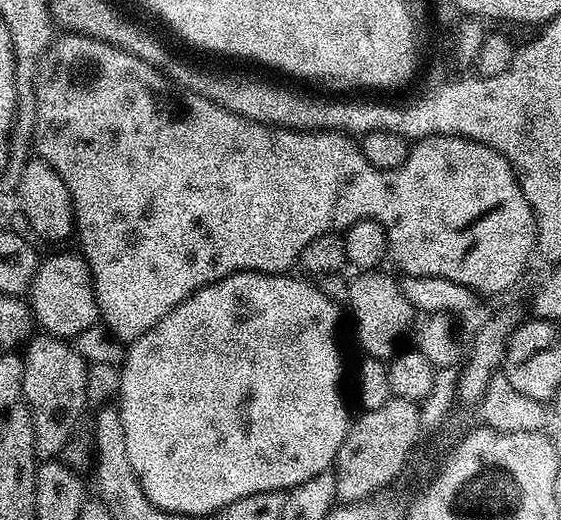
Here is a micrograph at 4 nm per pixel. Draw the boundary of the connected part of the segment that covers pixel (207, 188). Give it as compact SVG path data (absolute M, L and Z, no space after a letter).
M64 33L64 34L61 34L61 36L62 36L62 37L61 37L61 39L60 39L60 36L59 36L59 37L56 37L56 38L53 38L53 40L52 40L52 46L51 46L51 47L49 47L49 48L48 48L48 51L47 51L47 52L46 52L46 54L45 54L45 55L44 55L44 59L43 59L43 61L41 61L41 62L40 62L40 74L39 74L39 75L37 75L37 77L36 77L36 124L35 124L35 125L34 125L34 133L33 133L33 134L32 134L32 142L33 142L33 144L34 144L34 151L35 151L35 154L36 154L36 155L37 155L37 156L39 156L39 158L42 158L42 159L44 159L44 160L45 160L45 161L46 161L46 162L48 162L48 163L49 163L49 165L50 165L50 166L52 166L52 167L53 167L53 169L54 169L54 170L56 170L56 171L57 171L57 173L58 173L58 175L59 175L59 176L60 176L60 177L62 177L62 181L64 181L64 182L65 182L65 185L66 185L66 189L68 189L68 190L69 190L69 195L70 195L70 201L71 201L71 202L72 202L72 205L73 205L73 217L74 217L74 219L75 219L75 230L76 230L76 231L77 231L77 232L78 232L78 235L79 235L79 233L80 233L80 247L81 247L81 248L80 248L80 247L79 247L79 250L80 250L80 251L81 251L81 252L82 252L82 254L83 254L83 257L84 257L84 260L86 260L86 261L87 261L87 262L88 262L88 268L89 268L89 269L90 269L90 273L91 273L91 274L92 274L92 284L93 284L93 285L94 285L94 293L95 293L95 294L96 294L96 306L97 306L97 308L98 308L98 315L99 315L99 318L100 318L100 319L101 319L101 320L102 320L102 323L103 323L103 326L104 326L104 327L105 327L105 328L106 328L106 330L107 330L107 332L108 332L108 334L110 334L110 335L113 335L113 336L114 336L114 337L115 337L115 338L116 338L116 339L119 339L119 340L120 340L120 342L121 342L121 343L123 343L123 344L125 344L125 345L130 345L130 344L131 344L131 343L132 343L132 342L133 342L133 341L135 341L135 340L136 340L136 339L137 339L137 337L138 337L138 336L139 336L139 335L141 335L141 334L142 334L142 333L146 333L146 332L147 332L147 331L149 331L149 329L150 329L150 328L151 328L151 327L153 327L153 326L154 326L154 325L158 325L158 321L162 321L162 317L166 317L166 313L170 313L170 309L174 309L174 308L175 308L175 307L176 307L176 306L177 306L177 305L178 305L178 304L180 304L180 303L181 303L181 302L182 302L182 301L186 301L186 297L190 297L190 296L191 296L191 295L193 295L193 293L195 293L195 292L196 292L196 291L197 291L197 290L198 290L198 289L202 289L202 288L203 288L203 287L205 287L205 286L206 286L206 285L210 285L210 284L211 284L211 283L217 283L217 282L218 282L218 280L220 280L220 279L225 279L225 278L226 278L226 277L230 277L230 276L231 276L231 275L233 275L233 273L235 273L235 272L236 272L236 271L261 271L261 272L262 272L262 273L263 273L263 274L264 274L264 275L283 275L283 274L285 274L285 273L288 273L288 272L291 272L291 271L292 271L292 270L293 270L293 269L292 269L292 268L291 268L291 267L293 267L293 268L295 268L295 267L296 267L296 266L297 266L297 263L298 263L298 260L299 260L299 258L300 258L300 254L301 254L301 253L302 253L302 249L306 249L306 245L310 245L310 241L314 241L314 237L322 237L322 236L323 236L323 235L330 235L330 234L333 234L333 233L343 233L343 232L345 232L345 231L347 231L347 230L348 230L348 228L350 228L350 227L353 227L353 226L354 226L354 224L356 224L356 223L357 223L357 221L358 221L358 220L360 220L360 219L373 219L373 220L374 220L374 221L378 221L378 222L379 222L379 223L380 223L380 224L381 224L381 225L382 225L382 229L383 229L383 230L384 230L384 232L385 232L385 233L386 233L386 237L387 237L387 238L388 238L388 249L389 249L389 252L390 252L390 259L391 259L391 262L393 262L393 261L394 261L394 262L396 262L396 263L397 263L397 265L398 265L398 266L400 266L400 267L401 267L401 269L402 269L402 270L401 270L401 272L403 272L403 274L404 274L404 275L417 275L417 276L418 276L418 277L446 277L446 281L454 281L454 282L455 282L455 283L457 283L457 284L458 284L458 285L464 285L464 286L466 286L466 287L469 287L469 288L470 288L470 289L471 289L471 290L472 290L472 291L475 291L475 292L476 292L476 294L477 294L477 296L480 296L480 297L484 297L484 295L500 295L500 294L502 294L502 293L503 293L503 291L508 291L508 290L510 290L510 289L511 289L511 287L512 287L512 286L514 286L514 285L515 285L515 283L516 283L516 282L518 282L518 281L519 281L519 279L520 279L520 278L522 278L522 277L523 277L523 275L524 275L524 270L526 270L526 269L527 269L527 267L528 267L528 262L530 262L530 261L531 261L531 259L532 259L532 255L533 255L533 259L534 259L534 252L535 252L535 251L536 251L536 218L535 218L535 217L534 217L534 213L533 213L533 212L532 212L532 206L531 206L531 205L530 205L530 201L526 201L526 197L525 197L525 196L524 196L524 194L523 194L523 193L522 193L522 189L521 189L521 188L520 188L520 183L519 183L519 181L517 181L517 179L516 179L516 172L515 172L515 171L513 171L513 170L512 170L512 167L511 167L511 166L510 166L510 165L509 165L509 163L508 163L508 162L507 162L507 161L506 161L506 157L502 157L502 156L501 156L501 155L500 155L500 154L498 154L498 153L497 153L497 152L496 152L496 151L495 151L495 150L494 150L494 149L490 149L490 148L489 148L489 147L487 147L487 146L486 146L486 145L482 145L482 144L481 144L481 143L475 143L475 142L474 142L474 141L470 141L470 140L469 140L469 139L463 139L463 138L462 138L462 137L458 137L458 136L457 136L457 135L431 135L431 137L430 137L430 138L428 138L428 139L421 139L421 140L419 140L419 142L417 142L417 143L416 143L416 144L415 144L415 146L413 146L413 147L412 147L412 148L411 148L411 150L409 150L409 152L408 152L408 156L407 156L407 157L406 157L406 161L402 161L402 165L398 165L398 166L397 166L397 167L395 167L395 168L394 168L394 169L390 169L390 170L389 170L389 171L380 171L380 170L379 170L379 169L377 169L377 168L376 168L376 167L375 167L375 166L374 166L374 165L370 165L370 161L366 161L366 157L365 157L365 156L364 156L364 155L363 155L363 153L361 153L361 152L360 152L360 144L359 144L359 142L357 142L357 140L356 140L356 139L355 139L355 138L352 138L352 137L349 137L349 136L347 136L347 135L342 135L342 134L340 134L340 132L339 132L339 131L293 131L293 130L292 130L292 128L291 128L291 127L270 127L270 126L268 126L268 124L266 124L266 123L252 123L252 122L250 122L250 120L248 120L248 119L244 119L244 118L243 118L243 117L241 117L241 115L235 115L235 114L234 114L234 113L230 113L230 112L229 112L229 111L227 111L227 109L225 109L225 107L220 107L220 106L219 106L219 105L217 105L217 103L212 103L212 102L210 102L210 100L208 100L208 99L202 99L202 98L199 98L199 97L188 97L188 98L192 98L192 99L188 99L188 100L186 100L186 101L185 101L185 103L184 103L184 115L176 115L176 116L174 116L174 117L173 117L173 119L171 119L171 117L170 117L170 116L168 116L168 115L167 115L167 113L166 113L166 112L164 112L164 111L163 111L163 109L162 109L162 108L160 108L160 107L156 107L156 95L155 95L155 93L154 93L154 92L152 92L152 87L151 87L151 85L150 85L150 84L148 84L148 82L150 82L150 81L151 81L151 79L152 79L152 75L154 75L154 71L153 71L153 68L151 68L151 67L149 67L149 66L148 66L148 64L147 64L147 63L143 63L143 62L142 62L142 61L141 61L141 60L140 60L140 59L139 59L139 58L138 58L138 57L134 57L134 56L133 56L133 55L131 55L131 54L130 54L130 52L129 52L129 51L123 51L123 49L122 49L122 48L120 48L120 47L115 47L115 46L114 46L114 45L112 45L112 44L111 44L111 43L107 43L107 42L106 42L106 41L102 41L102 40L101 40L101 39L95 39L95 38L94 38L94 37L90 37L90 36L89 36L89 35L77 35L77 34L75 34L75 33Z

